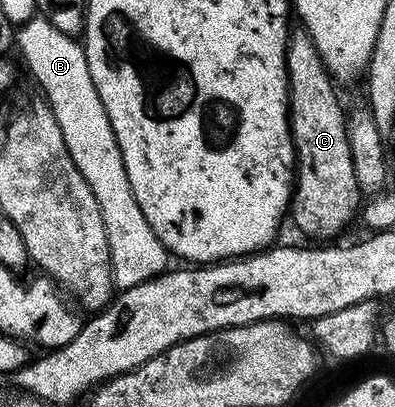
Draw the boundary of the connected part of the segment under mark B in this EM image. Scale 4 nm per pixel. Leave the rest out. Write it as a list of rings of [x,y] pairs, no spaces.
[[[40,17],[29,19],[16,28],[16,50],[21,50],[29,71],[35,82],[41,86],[44,102],[49,104],[55,121],[63,133],[63,141],[71,153],[71,161],[83,173],[87,185],[91,185],[91,193],[95,193],[95,201],[99,201],[99,209],[103,217],[103,225],[107,229],[109,242],[109,260],[113,270],[113,286],[117,289],[134,287],[143,281],[153,279],[166,270],[165,262],[171,259],[170,252],[165,250],[159,237],[147,225],[147,217],[143,217],[143,209],[139,209],[139,201],[135,201],[135,193],[131,193],[131,181],[127,181],[127,169],[123,165],[123,157],[119,149],[119,141],[111,129],[111,121],[107,117],[107,109],[103,109],[103,101],[95,89],[95,81],[91,81],[91,69],[87,69],[87,57],[84,46],[76,38],[59,33],[51,21]]]

